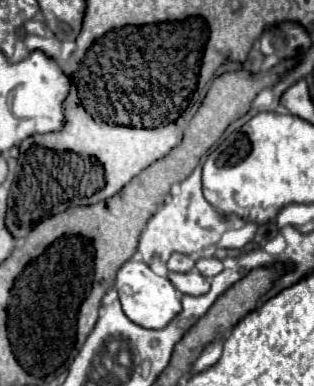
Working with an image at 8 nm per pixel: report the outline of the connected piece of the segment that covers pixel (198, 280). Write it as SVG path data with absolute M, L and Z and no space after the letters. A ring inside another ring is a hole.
M196 270L184 272L184 274L180 274L180 272L168 272L168 280L182 294L200 296L200 294L206 294L206 290L210 290L210 282L202 274L198 274Z

